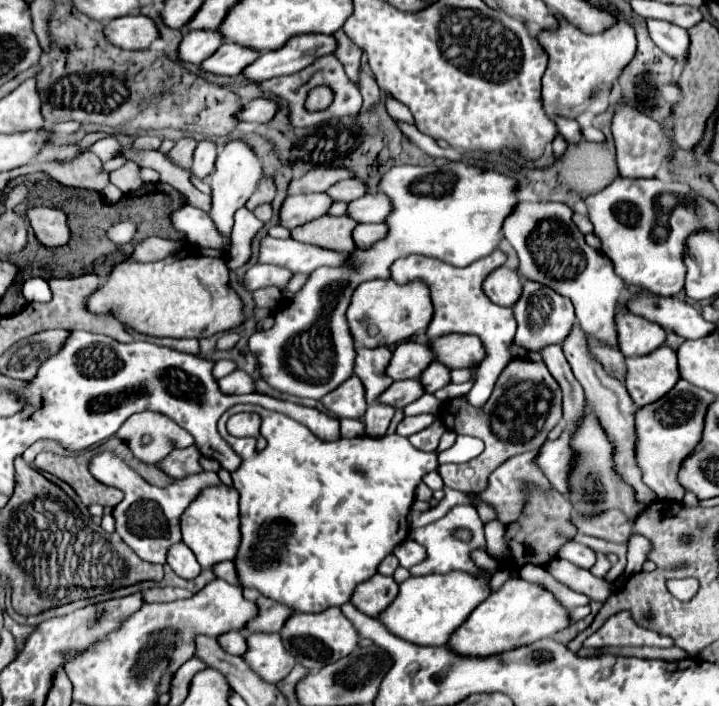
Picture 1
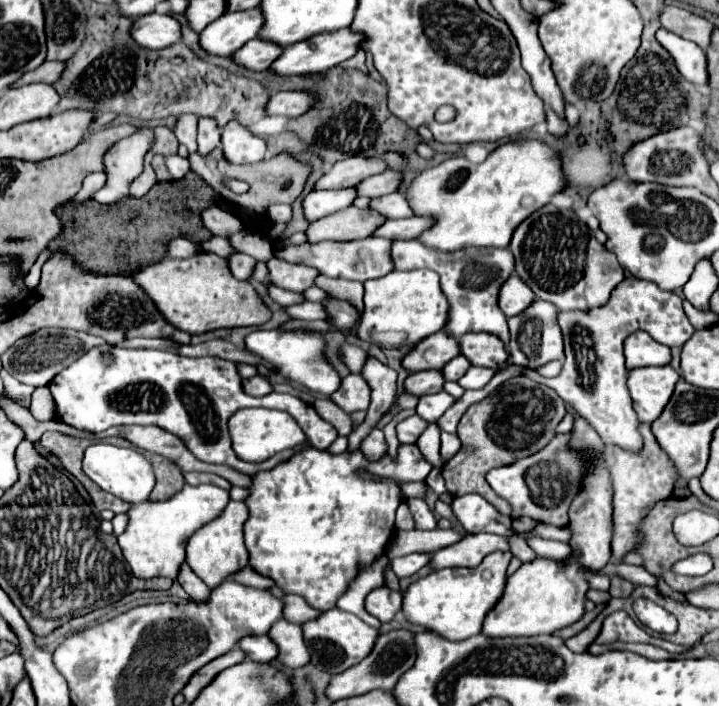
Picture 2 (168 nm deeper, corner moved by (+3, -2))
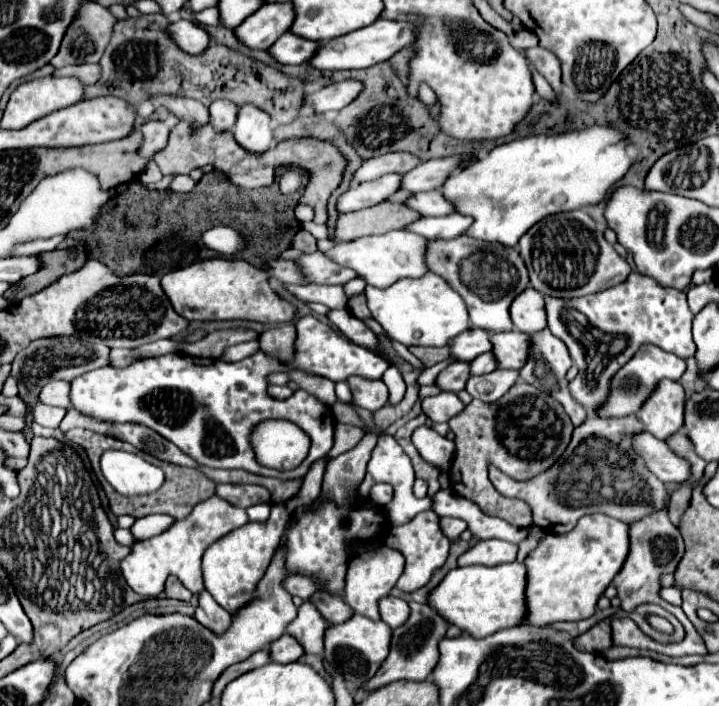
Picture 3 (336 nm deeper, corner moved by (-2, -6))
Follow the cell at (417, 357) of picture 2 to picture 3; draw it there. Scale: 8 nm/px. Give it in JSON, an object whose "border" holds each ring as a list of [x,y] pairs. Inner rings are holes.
{"border":[[[470,328],[464,334],[458,334],[456,338],[452,338],[450,358],[456,362],[470,362],[472,358],[488,352],[490,348],[492,346],[488,340],[488,332],[484,332],[480,328]]]}

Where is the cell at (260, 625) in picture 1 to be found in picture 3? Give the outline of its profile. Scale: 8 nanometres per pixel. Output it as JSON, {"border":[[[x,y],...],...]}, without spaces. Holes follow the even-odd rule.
{"border":[[[316,592],[316,596],[308,598],[308,602],[312,602],[318,608],[318,612],[322,614],[322,618],[330,624],[342,624],[344,620],[348,620],[354,614],[352,610],[348,610],[348,606],[344,606],[342,598],[336,598],[336,596],[330,596],[324,592]]]}

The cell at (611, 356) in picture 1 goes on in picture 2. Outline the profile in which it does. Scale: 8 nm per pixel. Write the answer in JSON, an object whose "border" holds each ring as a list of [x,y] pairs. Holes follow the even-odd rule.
{"border":[[[627,276],[623,282],[619,282],[619,286],[615,286],[615,290],[611,292],[611,298],[605,306],[599,306],[599,308],[587,310],[587,312],[567,310],[567,312],[557,314],[557,322],[561,326],[563,340],[565,340],[565,356],[567,356],[563,370],[557,378],[545,378],[535,370],[511,365],[496,374],[484,389],[466,390],[463,396],[447,409],[437,424],[443,431],[457,433],[457,425],[469,406],[483,400],[510,378],[525,375],[535,382],[545,384],[551,390],[555,390],[567,406],[571,406],[575,412],[579,412],[581,418],[585,418],[599,432],[599,436],[603,438],[603,444],[607,448],[619,446],[623,450],[639,452],[639,450],[643,450],[643,436],[639,434],[639,420],[637,420],[637,414],[633,410],[631,396],[629,396],[629,390],[625,384],[627,382],[627,368],[625,368],[625,356],[623,356],[623,342],[629,334],[633,334],[637,330],[645,330],[645,332],[655,332],[655,340],[659,344],[665,344],[669,348],[683,346],[693,336],[695,328],[687,320],[681,302],[683,300],[677,294],[665,292],[659,286],[655,286],[653,282],[639,280],[635,276]],[[575,324],[581,324],[583,328],[589,330],[589,334],[593,338],[593,348],[597,354],[597,360],[593,364],[595,380],[593,380],[593,386],[587,390],[581,382],[581,372],[579,372],[579,366],[575,362],[575,352],[573,352],[573,344],[571,344],[571,332],[573,332]]]}

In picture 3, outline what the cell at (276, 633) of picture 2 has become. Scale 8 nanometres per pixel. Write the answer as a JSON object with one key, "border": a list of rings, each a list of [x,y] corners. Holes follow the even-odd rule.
{"border":[[[304,602],[300,608],[298,608],[298,616],[294,622],[290,622],[290,626],[286,628],[286,634],[292,634],[300,646],[304,648],[306,654],[316,654],[320,656],[322,654],[322,648],[324,648],[324,630],[328,628],[330,624],[324,622],[324,618],[320,618],[318,610],[310,604],[310,602]]]}

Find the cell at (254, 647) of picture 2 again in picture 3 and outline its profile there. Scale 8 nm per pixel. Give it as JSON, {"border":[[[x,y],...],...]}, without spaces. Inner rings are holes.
{"border":[[[288,634],[280,636],[276,642],[270,644],[270,660],[278,664],[290,664],[296,662],[304,654],[302,646]]]}

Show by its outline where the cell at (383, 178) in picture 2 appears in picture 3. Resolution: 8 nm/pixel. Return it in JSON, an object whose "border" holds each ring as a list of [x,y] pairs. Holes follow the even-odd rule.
{"border":[[[452,156],[452,158],[436,158],[418,164],[416,168],[412,168],[402,176],[400,190],[424,192],[430,188],[440,188],[444,184],[444,178],[448,178],[454,172],[454,168],[460,168],[462,162],[464,156]]]}

